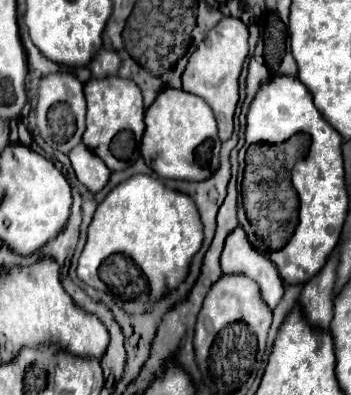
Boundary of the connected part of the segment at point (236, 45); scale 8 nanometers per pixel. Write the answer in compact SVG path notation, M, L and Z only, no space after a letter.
M224 17L214 29L208 31L206 39L200 43L200 49L192 53L188 69L182 77L182 89L202 97L214 111L218 121L220 141L228 141L234 131L234 111L240 99L240 73L248 57L248 29L240 19Z

